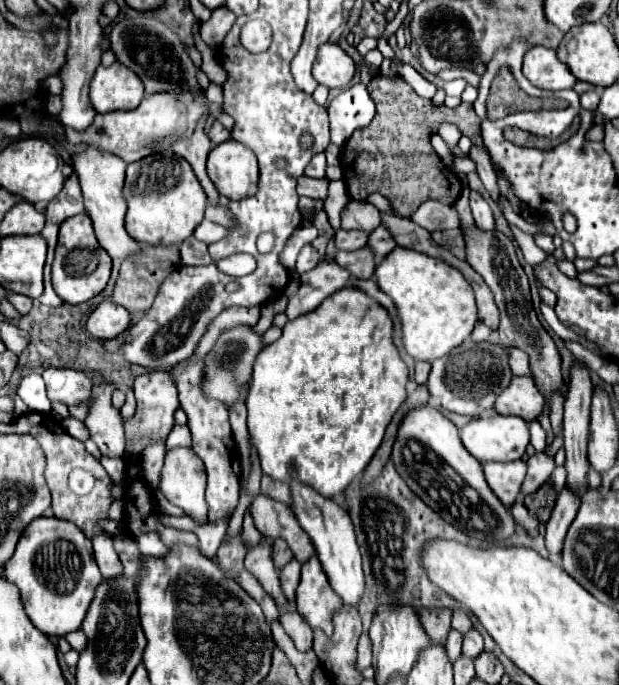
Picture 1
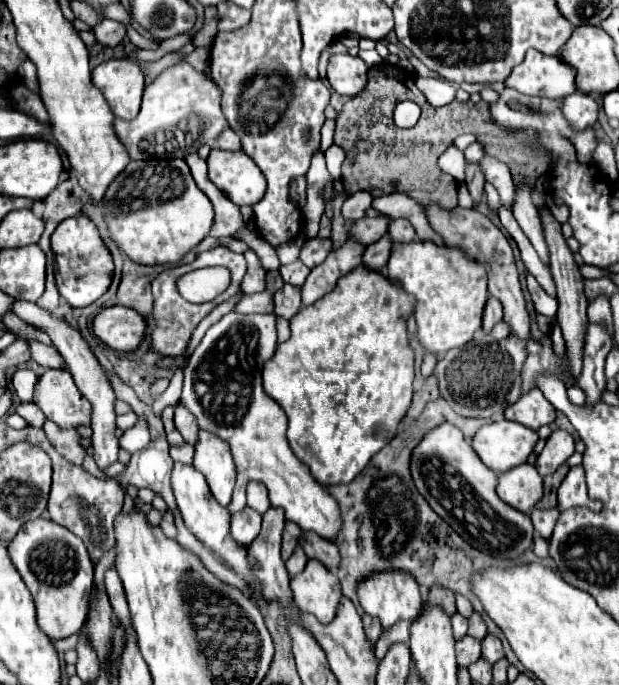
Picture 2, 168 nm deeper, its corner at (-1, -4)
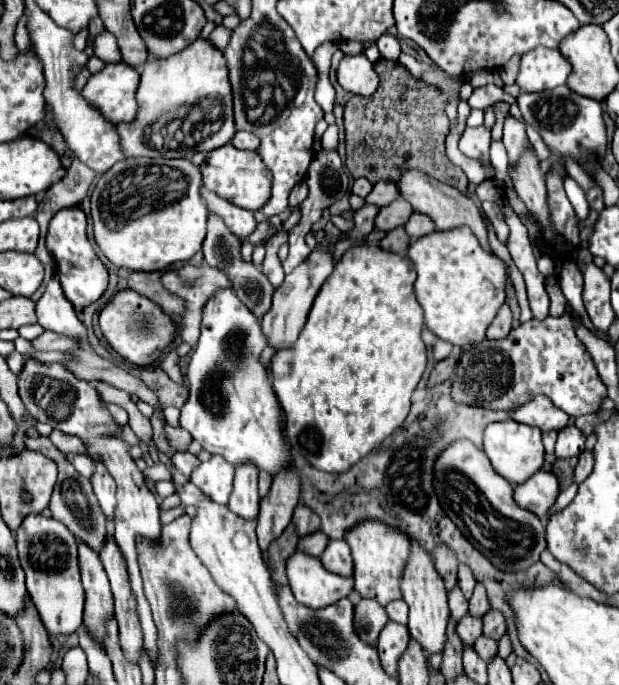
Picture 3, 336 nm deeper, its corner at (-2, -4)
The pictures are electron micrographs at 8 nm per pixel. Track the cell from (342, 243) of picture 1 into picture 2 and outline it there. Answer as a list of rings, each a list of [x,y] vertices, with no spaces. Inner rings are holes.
[[[364,217],[360,221],[356,221],[350,231],[348,231],[348,239],[358,241],[362,245],[370,245],[374,241],[378,241],[380,237],[384,237],[388,231],[388,219],[386,217]]]

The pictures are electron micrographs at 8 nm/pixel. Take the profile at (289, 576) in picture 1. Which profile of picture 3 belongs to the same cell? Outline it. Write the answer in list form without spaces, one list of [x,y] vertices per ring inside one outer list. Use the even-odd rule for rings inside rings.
[[[315,531],[315,533],[299,539],[299,549],[303,549],[305,553],[311,553],[315,557],[319,557],[325,551],[327,543],[329,543],[327,535],[323,531]]]

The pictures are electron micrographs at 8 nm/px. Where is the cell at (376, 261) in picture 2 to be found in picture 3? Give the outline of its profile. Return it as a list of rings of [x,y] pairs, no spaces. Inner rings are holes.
[[[401,225],[399,229],[393,229],[389,233],[385,233],[385,237],[379,241],[379,245],[387,251],[393,251],[393,253],[407,253],[407,247],[411,243],[411,237],[407,237],[405,233],[405,227]]]

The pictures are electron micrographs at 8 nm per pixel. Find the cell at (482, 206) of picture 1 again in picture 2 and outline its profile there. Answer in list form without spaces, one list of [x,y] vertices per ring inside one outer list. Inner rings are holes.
[[[468,163],[468,167],[466,167],[466,185],[468,185],[468,191],[474,199],[474,207],[478,207],[478,203],[482,199],[482,193],[484,193],[484,175],[478,169],[478,163]]]

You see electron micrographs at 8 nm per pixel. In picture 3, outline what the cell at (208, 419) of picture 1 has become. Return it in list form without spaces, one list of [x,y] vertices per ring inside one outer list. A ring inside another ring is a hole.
[[[215,455],[211,461],[201,463],[201,467],[191,475],[191,483],[197,485],[209,499],[219,505],[227,505],[233,489],[235,467],[223,457]]]

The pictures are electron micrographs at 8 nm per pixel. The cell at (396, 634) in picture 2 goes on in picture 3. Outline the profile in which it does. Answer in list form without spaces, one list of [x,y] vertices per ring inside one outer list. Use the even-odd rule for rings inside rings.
[[[391,601],[385,605],[385,611],[389,615],[389,619],[399,621],[399,623],[407,623],[407,603],[405,601]]]

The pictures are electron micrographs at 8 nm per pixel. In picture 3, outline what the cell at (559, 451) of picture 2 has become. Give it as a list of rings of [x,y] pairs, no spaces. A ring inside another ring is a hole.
[[[569,425],[559,433],[557,445],[555,445],[557,459],[579,455],[583,453],[583,449],[585,449],[585,435],[575,425]]]

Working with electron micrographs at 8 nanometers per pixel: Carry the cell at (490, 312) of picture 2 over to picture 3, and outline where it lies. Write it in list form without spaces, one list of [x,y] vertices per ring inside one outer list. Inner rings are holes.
[[[507,305],[501,307],[501,311],[497,313],[497,317],[493,319],[491,327],[487,329],[487,339],[503,339],[507,337],[507,333],[511,331],[511,311]]]

